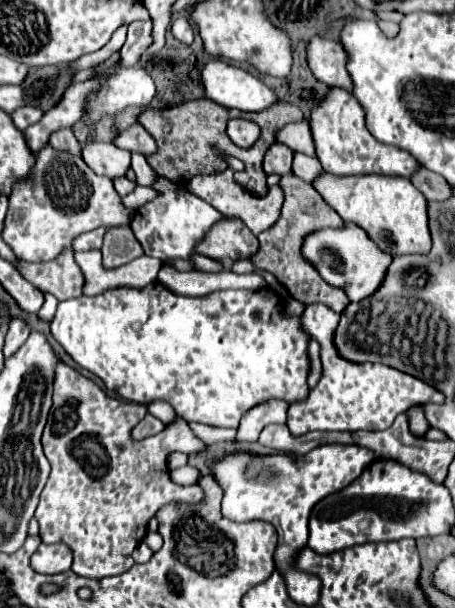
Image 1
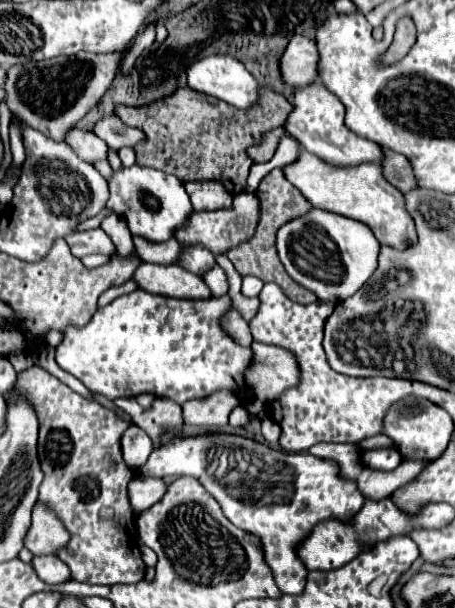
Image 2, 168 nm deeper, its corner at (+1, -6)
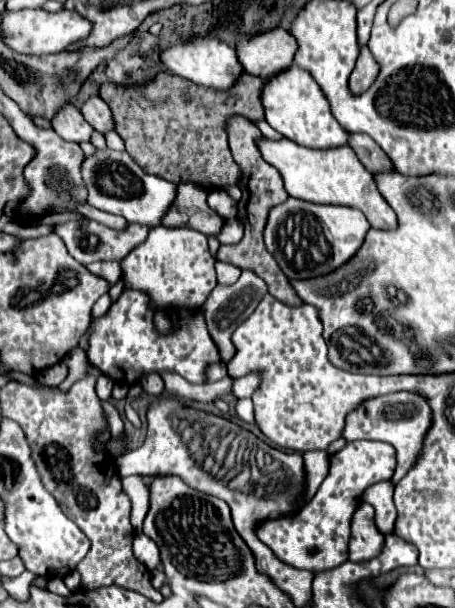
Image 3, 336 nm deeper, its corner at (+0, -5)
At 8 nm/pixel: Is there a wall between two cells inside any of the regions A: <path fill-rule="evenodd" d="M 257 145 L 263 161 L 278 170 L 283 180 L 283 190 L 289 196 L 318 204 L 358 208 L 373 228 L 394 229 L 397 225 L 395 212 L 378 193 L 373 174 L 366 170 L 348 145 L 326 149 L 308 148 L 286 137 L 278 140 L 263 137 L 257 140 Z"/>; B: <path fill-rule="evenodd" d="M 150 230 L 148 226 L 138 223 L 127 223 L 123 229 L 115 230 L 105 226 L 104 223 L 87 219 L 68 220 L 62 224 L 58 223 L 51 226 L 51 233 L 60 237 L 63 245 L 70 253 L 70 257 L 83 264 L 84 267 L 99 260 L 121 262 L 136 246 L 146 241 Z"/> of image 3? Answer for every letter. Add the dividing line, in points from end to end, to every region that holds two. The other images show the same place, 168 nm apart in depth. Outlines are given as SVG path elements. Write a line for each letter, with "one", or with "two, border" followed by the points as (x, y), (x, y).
A: one
B: one

